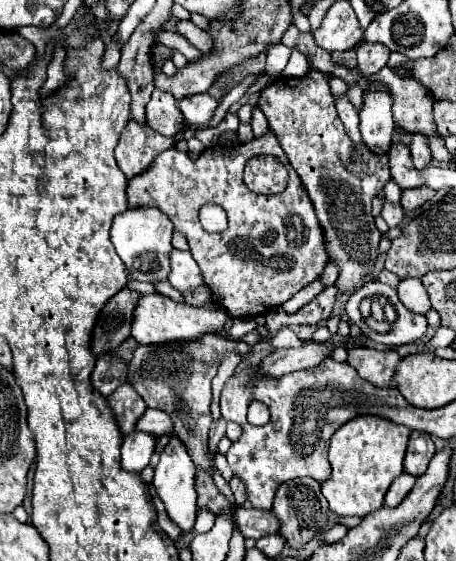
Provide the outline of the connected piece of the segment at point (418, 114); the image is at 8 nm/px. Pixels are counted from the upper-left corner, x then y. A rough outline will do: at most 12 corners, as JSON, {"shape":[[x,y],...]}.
{"shape":[[382,67],[372,81],[386,83],[394,121],[406,131],[440,137],[432,95],[416,79]]}

